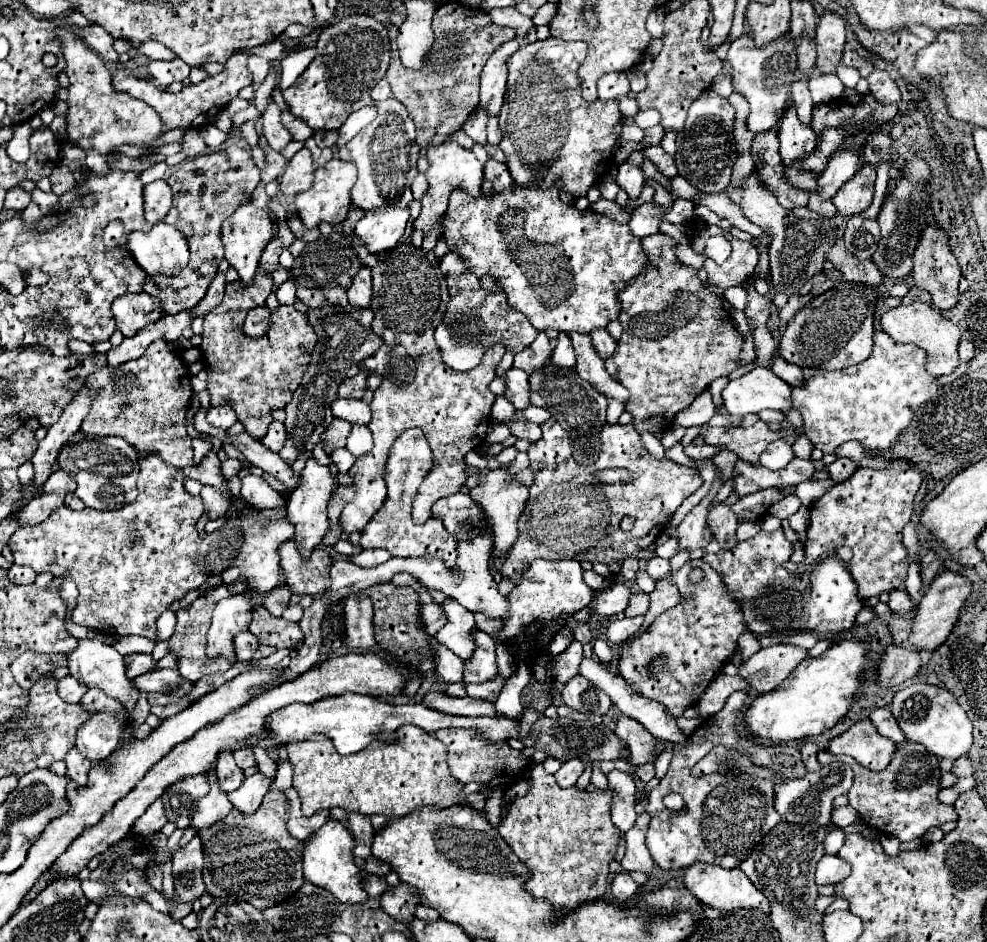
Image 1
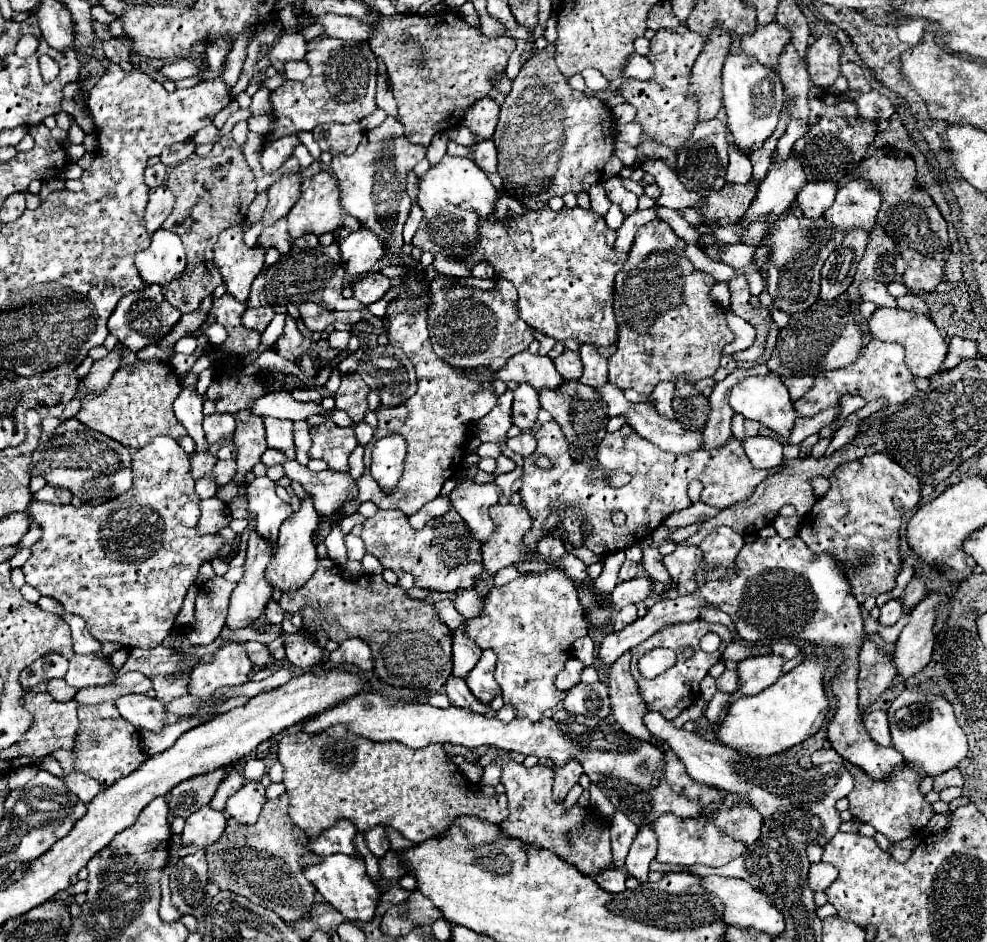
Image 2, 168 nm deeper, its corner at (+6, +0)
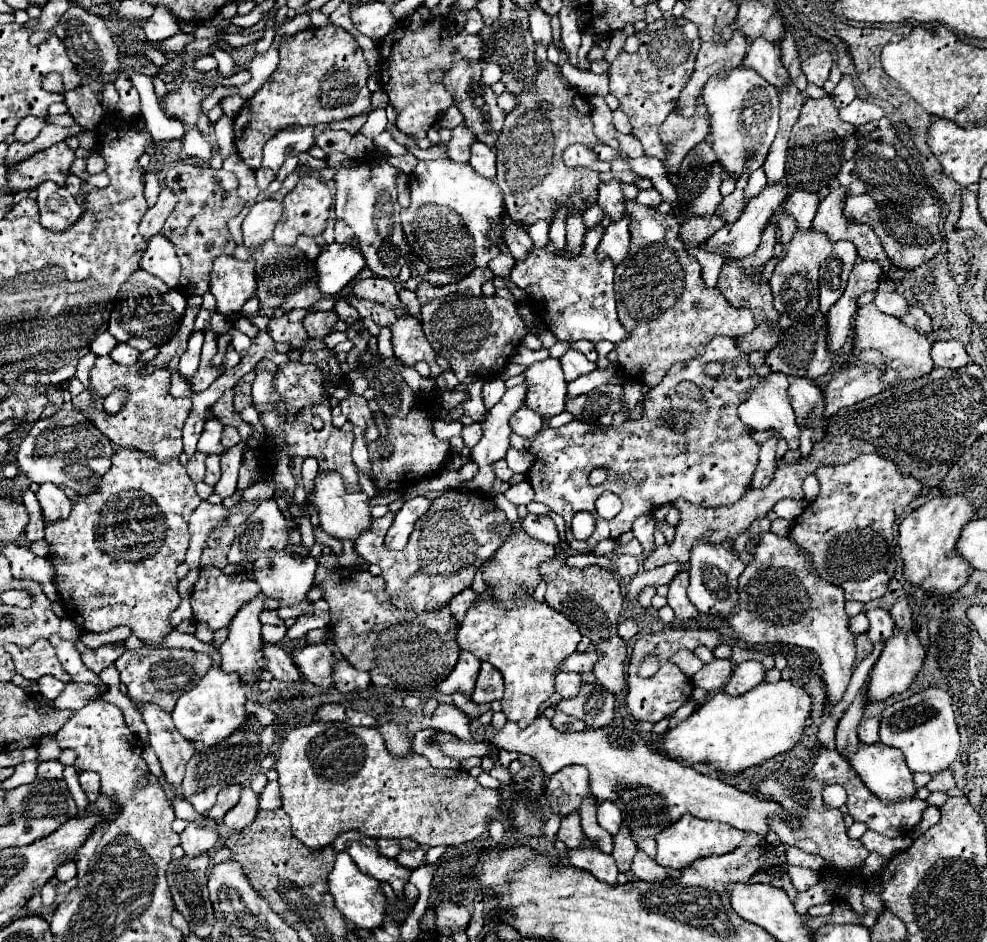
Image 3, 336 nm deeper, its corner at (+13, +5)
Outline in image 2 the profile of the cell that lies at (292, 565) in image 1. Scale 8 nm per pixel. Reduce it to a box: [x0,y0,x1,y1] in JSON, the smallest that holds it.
[279,558,453,692]

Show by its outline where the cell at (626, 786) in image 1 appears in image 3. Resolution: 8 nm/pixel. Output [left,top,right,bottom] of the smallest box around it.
[614,827,636,873]

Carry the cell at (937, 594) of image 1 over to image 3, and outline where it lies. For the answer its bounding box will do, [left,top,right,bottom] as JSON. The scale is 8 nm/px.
[866,629,926,703]

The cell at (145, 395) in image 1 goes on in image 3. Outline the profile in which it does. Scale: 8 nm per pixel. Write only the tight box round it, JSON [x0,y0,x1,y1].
[72,357,192,461]

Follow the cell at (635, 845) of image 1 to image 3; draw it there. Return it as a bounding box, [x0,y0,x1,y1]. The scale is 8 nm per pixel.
[632,849,668,881]

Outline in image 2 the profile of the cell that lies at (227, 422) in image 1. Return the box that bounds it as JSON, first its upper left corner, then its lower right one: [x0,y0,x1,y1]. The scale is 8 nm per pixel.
[203,414,235,442]

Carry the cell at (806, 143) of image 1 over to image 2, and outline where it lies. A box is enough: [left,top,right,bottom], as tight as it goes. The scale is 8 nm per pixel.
[743,152,807,246]

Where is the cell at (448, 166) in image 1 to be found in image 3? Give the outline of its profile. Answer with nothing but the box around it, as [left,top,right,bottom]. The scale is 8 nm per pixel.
[402,159,506,277]

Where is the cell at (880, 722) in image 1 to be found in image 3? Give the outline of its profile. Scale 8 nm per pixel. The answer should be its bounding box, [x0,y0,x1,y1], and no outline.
[858,719,880,745]

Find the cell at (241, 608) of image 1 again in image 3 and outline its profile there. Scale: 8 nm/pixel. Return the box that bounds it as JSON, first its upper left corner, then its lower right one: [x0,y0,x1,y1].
[172,665,250,745]

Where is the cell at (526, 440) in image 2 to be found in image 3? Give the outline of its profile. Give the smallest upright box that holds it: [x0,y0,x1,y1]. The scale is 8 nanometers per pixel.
[506,447,534,473]

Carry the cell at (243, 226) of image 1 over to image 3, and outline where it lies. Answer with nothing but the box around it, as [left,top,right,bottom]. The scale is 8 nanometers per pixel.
[210,255,256,321]

